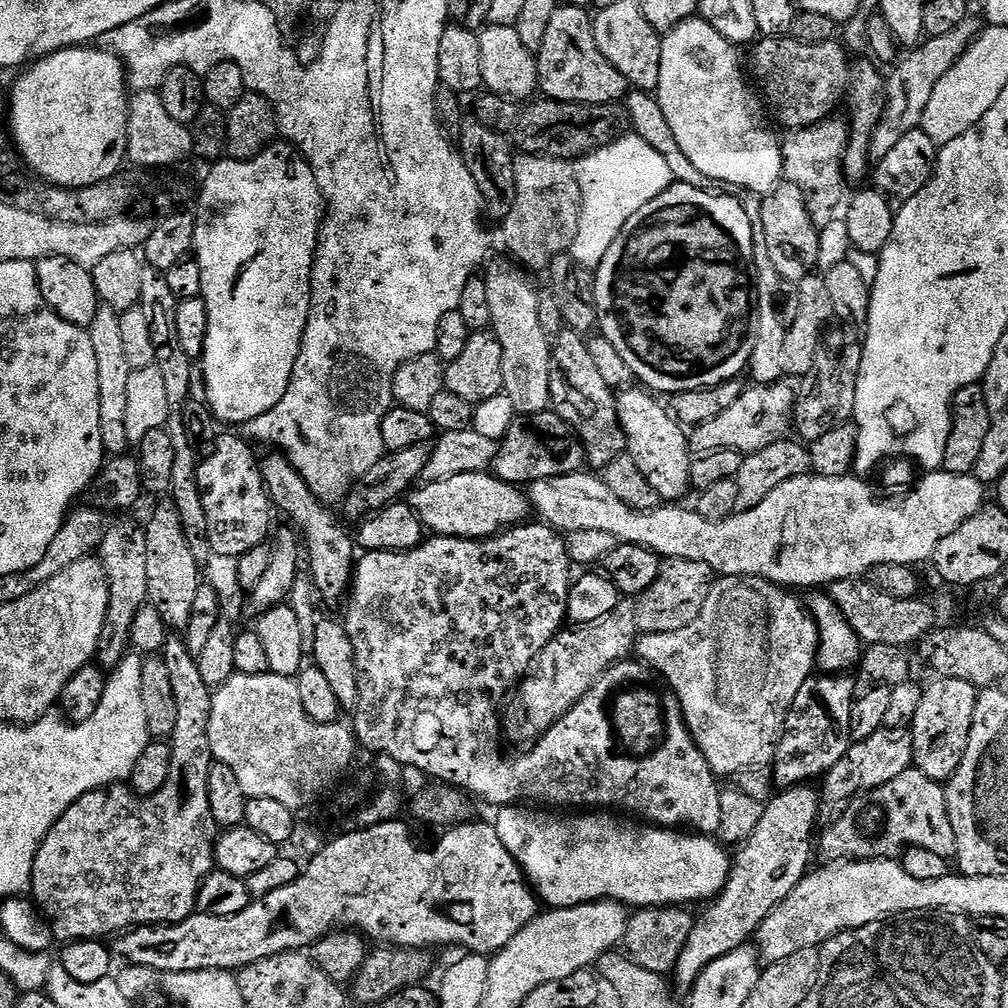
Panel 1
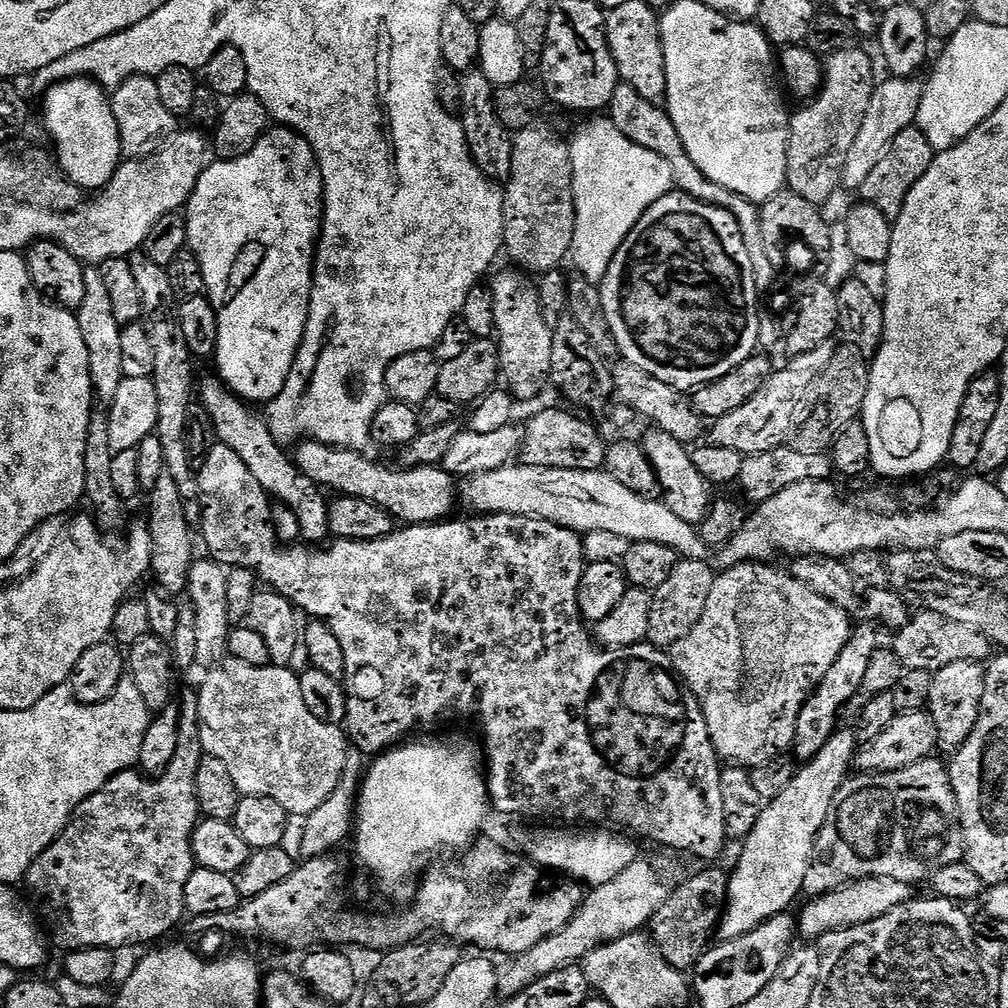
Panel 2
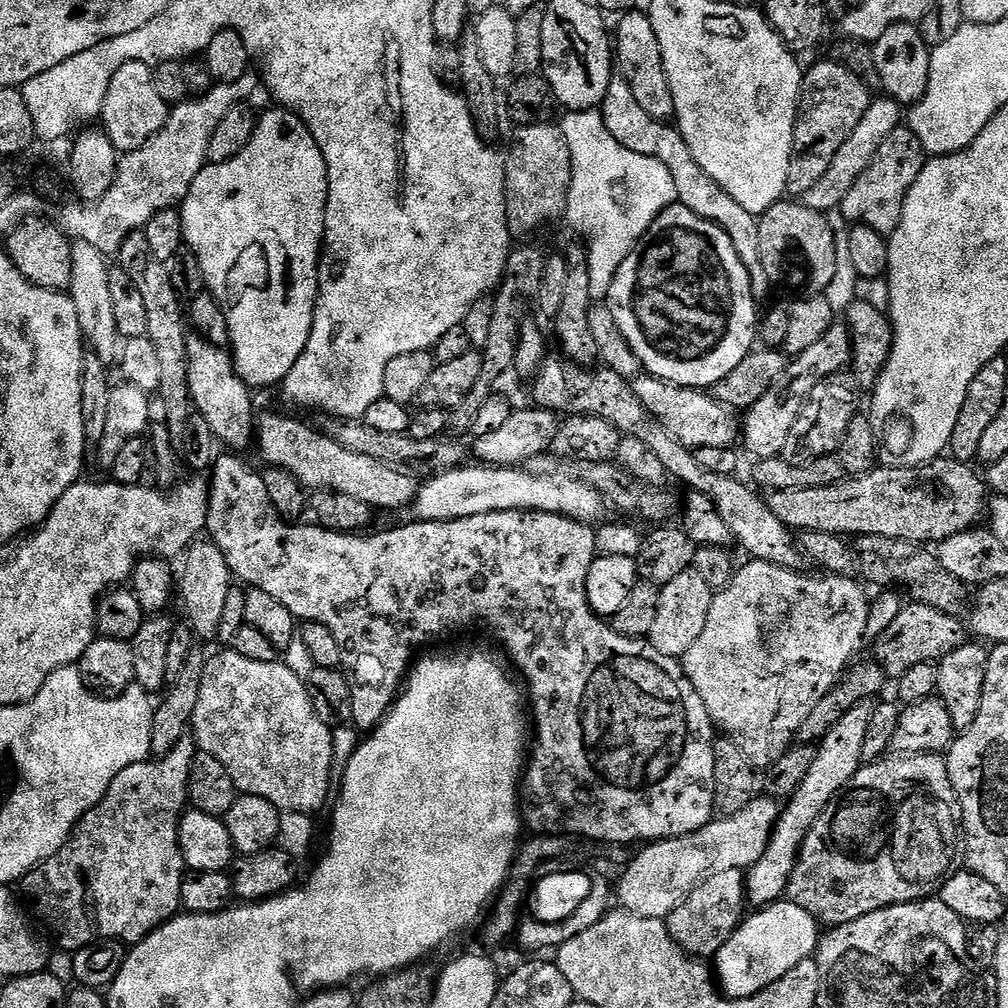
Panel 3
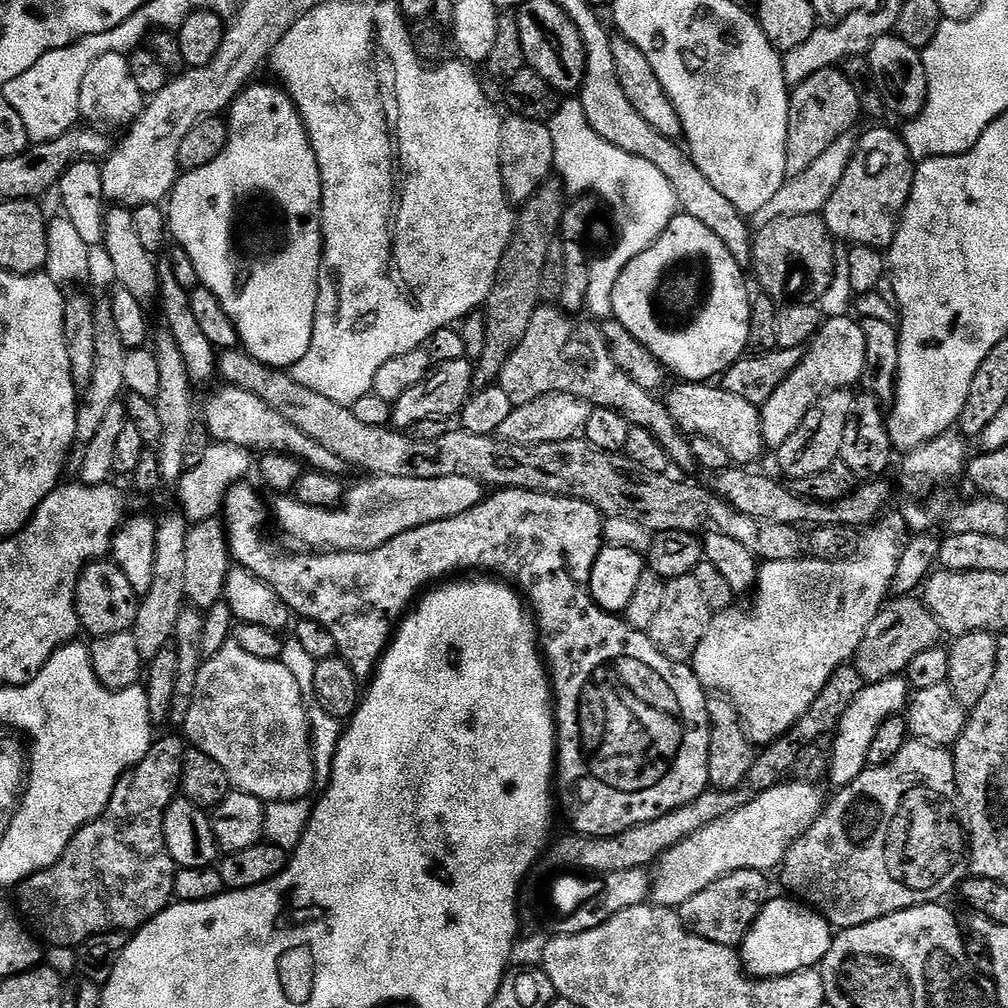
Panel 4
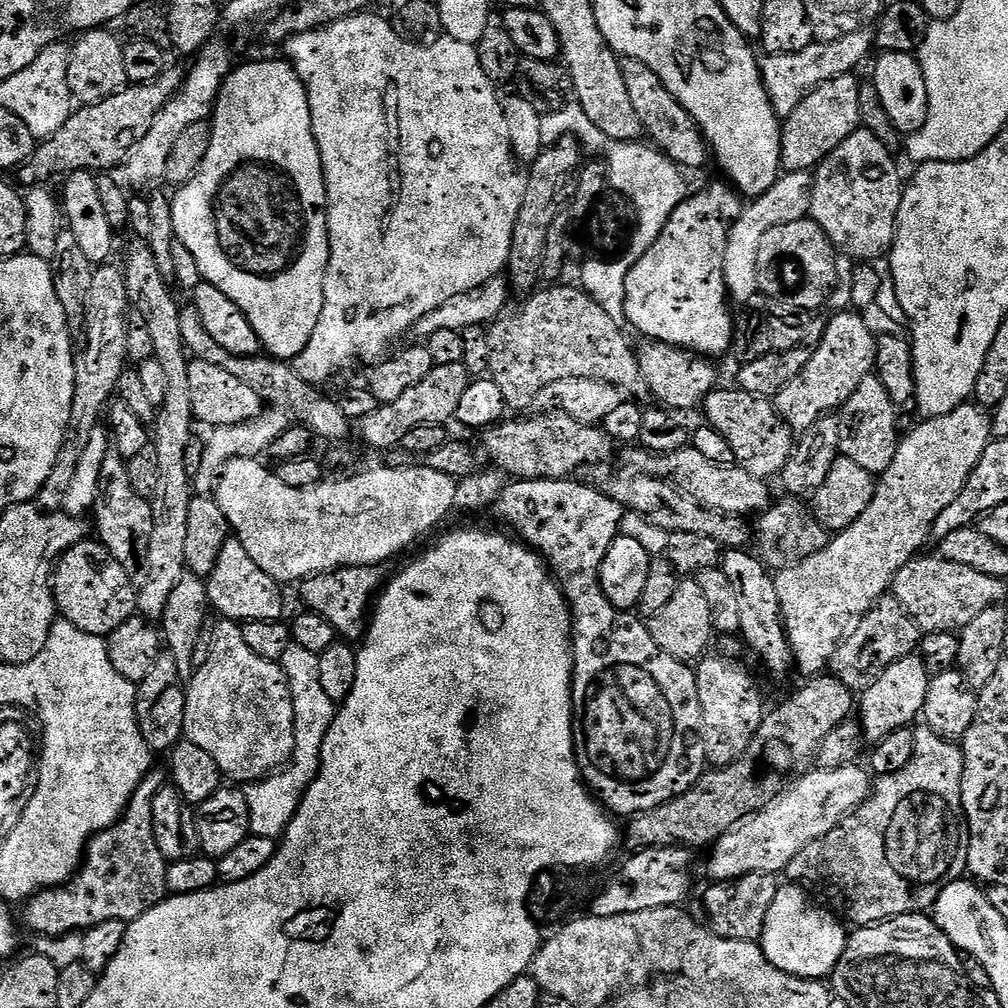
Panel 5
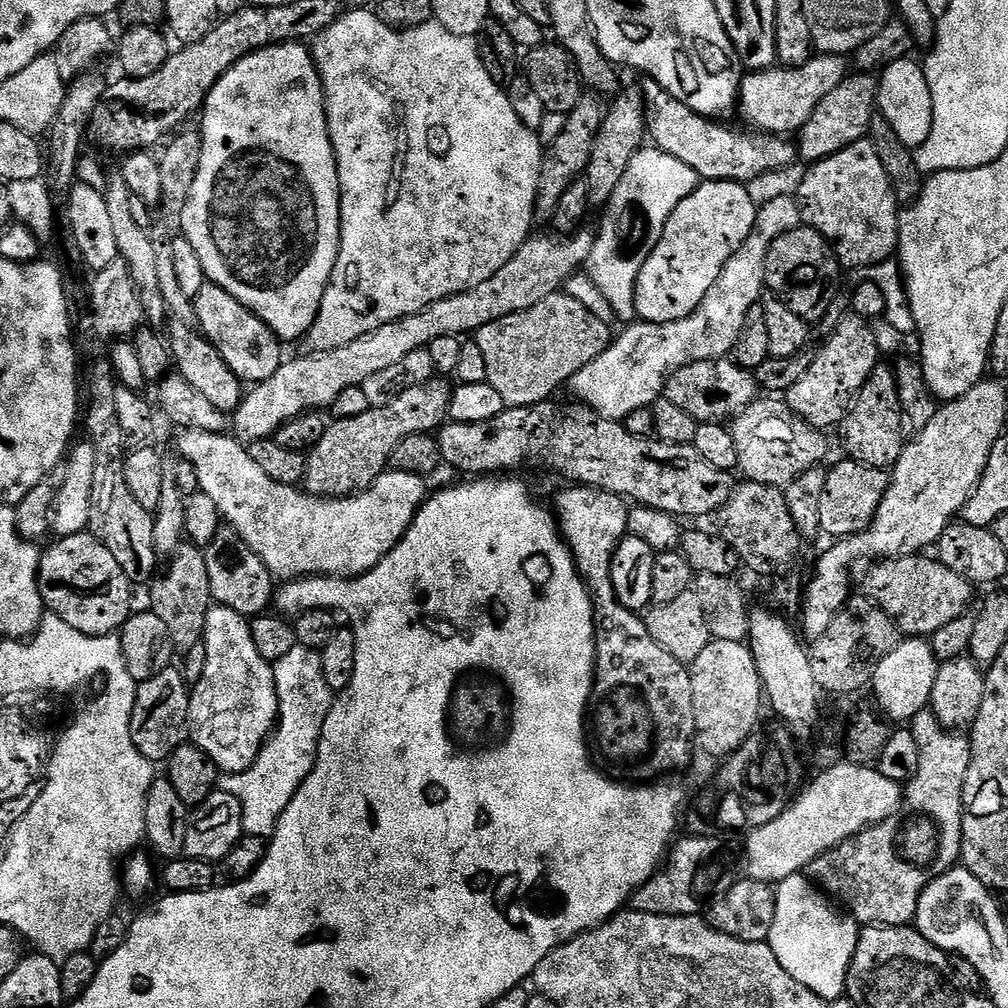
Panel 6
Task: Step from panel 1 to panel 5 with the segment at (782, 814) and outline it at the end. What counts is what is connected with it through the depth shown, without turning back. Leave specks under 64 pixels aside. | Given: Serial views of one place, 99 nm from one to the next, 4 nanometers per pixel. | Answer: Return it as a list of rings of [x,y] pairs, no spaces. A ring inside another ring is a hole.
[[[916,654],[898,658],[898,662],[889,666],[859,697],[858,723],[863,739],[879,742],[900,728],[909,727],[913,723],[911,720],[915,716],[917,719],[924,711],[929,679],[929,672]]]

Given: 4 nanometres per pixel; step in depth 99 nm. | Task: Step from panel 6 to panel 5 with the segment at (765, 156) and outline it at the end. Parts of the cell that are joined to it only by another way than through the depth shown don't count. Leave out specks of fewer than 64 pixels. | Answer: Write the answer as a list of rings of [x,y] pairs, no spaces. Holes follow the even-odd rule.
[[[627,58],[621,59],[620,69],[622,78],[626,78],[626,90],[630,93],[634,114],[638,114],[647,139],[681,169],[700,168],[710,160],[708,141],[704,139],[704,133],[697,128],[696,119],[677,102],[670,90],[666,90],[658,74],[654,74],[650,66]]]

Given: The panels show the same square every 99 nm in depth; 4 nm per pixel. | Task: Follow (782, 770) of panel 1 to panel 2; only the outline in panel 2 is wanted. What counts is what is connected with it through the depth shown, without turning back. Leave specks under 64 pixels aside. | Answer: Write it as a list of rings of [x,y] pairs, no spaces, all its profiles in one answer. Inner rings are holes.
[[[871,622],[859,623],[853,629],[851,639],[843,647],[842,654],[835,659],[830,670],[826,670],[822,682],[804,704],[796,723],[792,747],[793,755],[799,761],[807,762],[816,757],[819,750],[826,746],[826,742],[838,730],[840,712],[842,716],[843,708],[847,707],[850,698],[858,692],[858,687],[862,686],[862,681],[866,678],[867,667],[870,666],[870,660],[880,647],[878,632],[880,632],[879,627]]]

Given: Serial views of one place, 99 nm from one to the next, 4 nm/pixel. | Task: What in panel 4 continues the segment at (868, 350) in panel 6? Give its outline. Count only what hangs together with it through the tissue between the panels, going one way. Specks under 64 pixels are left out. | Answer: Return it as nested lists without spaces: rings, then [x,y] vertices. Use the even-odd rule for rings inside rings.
[[[832,316],[823,321],[815,340],[807,345],[804,357],[799,366],[770,394],[770,398],[760,408],[762,434],[765,445],[775,450],[798,430],[808,419],[810,410],[827,392],[848,390],[860,384],[866,366],[866,334],[864,325],[859,319],[848,316]]]

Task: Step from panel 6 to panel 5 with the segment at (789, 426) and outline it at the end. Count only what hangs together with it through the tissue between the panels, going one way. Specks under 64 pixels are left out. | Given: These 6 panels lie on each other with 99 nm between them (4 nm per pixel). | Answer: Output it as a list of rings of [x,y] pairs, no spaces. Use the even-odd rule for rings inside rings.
[[[723,386],[713,390],[702,405],[702,413],[707,427],[718,430],[726,442],[730,442],[730,450],[734,450],[736,464],[746,468],[750,474],[768,480],[779,477],[792,457],[794,433],[787,422],[776,413],[773,401],[763,396],[751,396],[739,390],[731,392]]]

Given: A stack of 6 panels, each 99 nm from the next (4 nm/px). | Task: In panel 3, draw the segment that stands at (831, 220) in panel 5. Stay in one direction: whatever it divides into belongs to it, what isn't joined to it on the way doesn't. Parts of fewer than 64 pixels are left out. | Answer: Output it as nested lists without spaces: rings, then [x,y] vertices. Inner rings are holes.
[[[907,126],[895,128],[878,146],[870,166],[850,186],[850,194],[841,202],[839,215],[848,219],[849,225],[865,224],[878,230],[885,238],[891,237],[902,222],[902,210],[906,202],[906,194],[910,194],[910,186],[918,182],[918,174],[922,174],[926,163],[926,153],[922,142]]]

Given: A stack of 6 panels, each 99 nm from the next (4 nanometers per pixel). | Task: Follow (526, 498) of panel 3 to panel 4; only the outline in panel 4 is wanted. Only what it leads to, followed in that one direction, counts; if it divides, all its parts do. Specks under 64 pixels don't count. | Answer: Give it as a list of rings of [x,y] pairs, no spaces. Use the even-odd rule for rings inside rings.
[[[372,476],[361,484],[347,489],[342,503],[334,508],[319,508],[303,504],[295,495],[279,497],[274,508],[274,520],[293,540],[308,550],[331,550],[333,552],[369,552],[406,530],[426,526],[446,518],[454,518],[480,504],[485,489],[474,478],[451,476],[450,478],[394,478]]]

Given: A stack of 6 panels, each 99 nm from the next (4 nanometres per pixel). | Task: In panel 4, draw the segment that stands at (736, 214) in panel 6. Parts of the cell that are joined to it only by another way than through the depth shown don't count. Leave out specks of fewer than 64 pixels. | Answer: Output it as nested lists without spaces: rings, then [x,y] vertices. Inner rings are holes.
[[[677,214],[660,237],[645,252],[638,254],[626,270],[622,270],[614,286],[614,319],[622,322],[622,326],[626,326],[626,330],[630,330],[630,334],[634,334],[634,338],[638,338],[638,342],[642,342],[642,346],[646,346],[669,373],[677,372],[681,381],[711,381],[749,351],[753,297],[748,296],[744,272],[732,254],[733,249],[722,246],[718,234],[702,226],[698,218]]]

